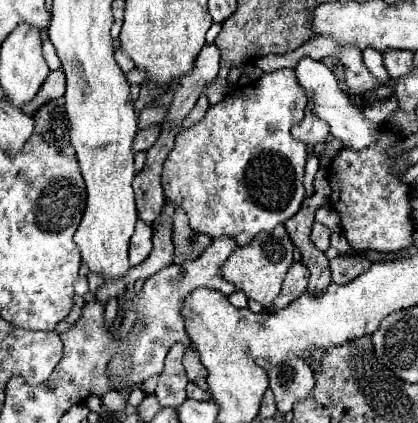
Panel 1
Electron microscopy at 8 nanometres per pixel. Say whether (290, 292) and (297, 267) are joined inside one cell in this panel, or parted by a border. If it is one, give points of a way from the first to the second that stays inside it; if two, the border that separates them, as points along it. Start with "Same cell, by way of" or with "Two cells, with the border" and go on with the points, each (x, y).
Same cell, by way of (293, 280)

